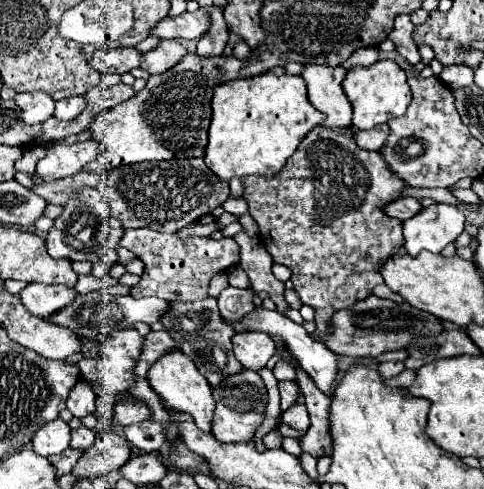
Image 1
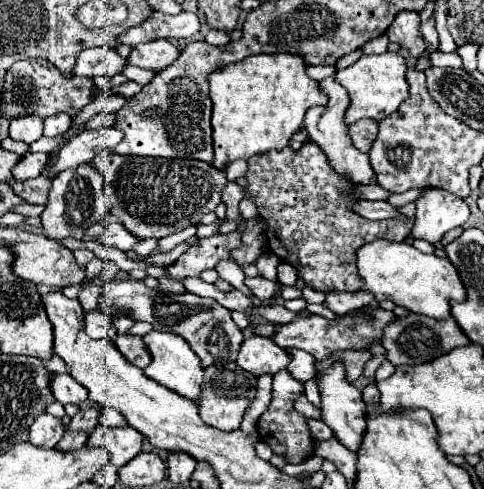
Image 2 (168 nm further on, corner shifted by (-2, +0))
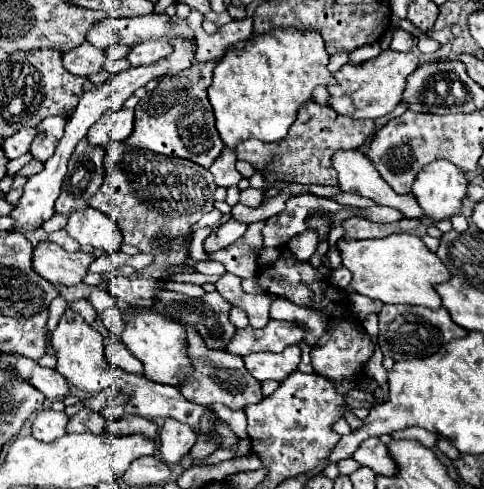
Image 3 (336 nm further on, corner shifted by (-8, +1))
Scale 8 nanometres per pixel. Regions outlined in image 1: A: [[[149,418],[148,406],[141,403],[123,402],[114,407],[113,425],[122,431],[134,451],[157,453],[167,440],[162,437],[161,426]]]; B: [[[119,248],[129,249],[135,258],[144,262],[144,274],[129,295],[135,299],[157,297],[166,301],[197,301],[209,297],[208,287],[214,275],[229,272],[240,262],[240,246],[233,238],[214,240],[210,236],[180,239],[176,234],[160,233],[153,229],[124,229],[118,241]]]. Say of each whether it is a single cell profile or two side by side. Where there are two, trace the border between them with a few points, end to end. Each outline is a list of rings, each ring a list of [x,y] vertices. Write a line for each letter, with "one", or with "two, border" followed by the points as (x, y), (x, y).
A: two, border (147, 419), (128, 424), (120, 429)
B: one

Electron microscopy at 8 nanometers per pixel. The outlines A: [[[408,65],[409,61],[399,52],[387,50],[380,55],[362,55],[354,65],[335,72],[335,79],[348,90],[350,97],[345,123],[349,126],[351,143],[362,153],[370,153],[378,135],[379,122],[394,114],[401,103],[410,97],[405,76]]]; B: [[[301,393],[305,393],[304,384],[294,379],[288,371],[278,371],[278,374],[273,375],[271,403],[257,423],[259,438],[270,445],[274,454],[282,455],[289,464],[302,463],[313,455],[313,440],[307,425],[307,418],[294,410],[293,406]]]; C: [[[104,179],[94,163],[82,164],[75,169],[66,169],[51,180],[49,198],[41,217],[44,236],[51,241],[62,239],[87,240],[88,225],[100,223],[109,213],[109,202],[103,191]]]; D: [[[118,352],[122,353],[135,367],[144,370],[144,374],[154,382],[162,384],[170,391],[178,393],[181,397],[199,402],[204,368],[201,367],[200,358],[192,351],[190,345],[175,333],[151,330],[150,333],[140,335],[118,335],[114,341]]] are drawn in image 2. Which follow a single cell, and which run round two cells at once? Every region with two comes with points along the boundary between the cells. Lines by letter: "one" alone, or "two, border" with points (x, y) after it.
A: two, border (379, 121), (374, 118), (364, 117), (348, 125)
B: one
C: one
D: two, border (143, 337), (145, 347), (150, 355), (149, 362), (143, 369)

